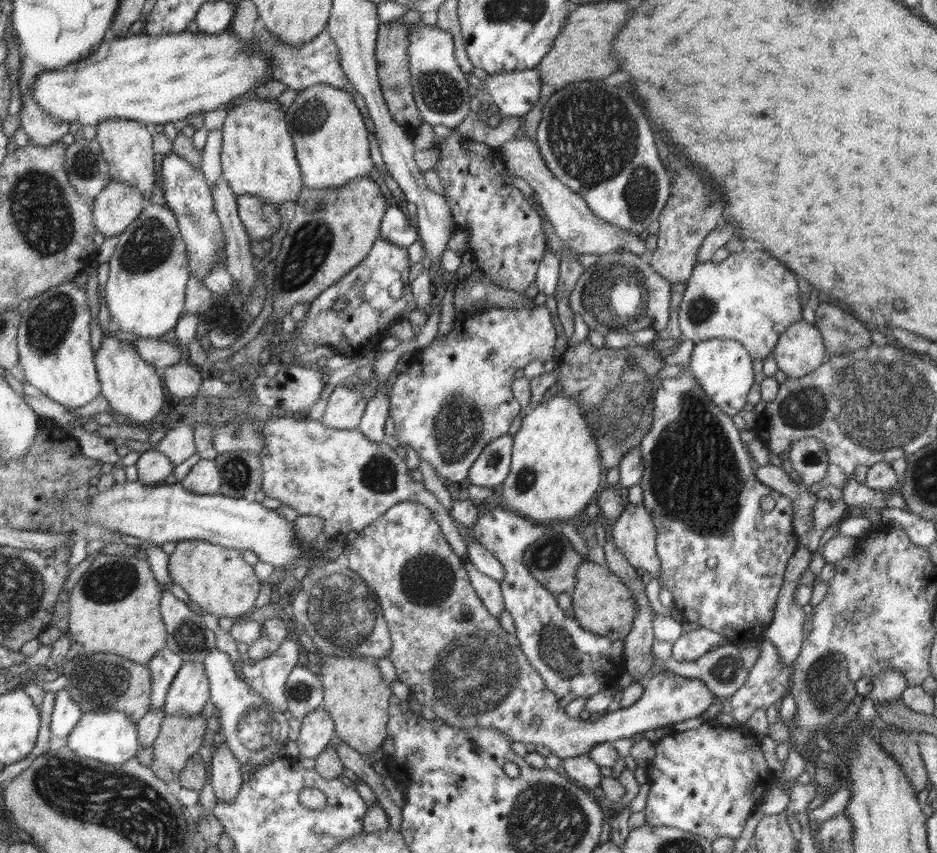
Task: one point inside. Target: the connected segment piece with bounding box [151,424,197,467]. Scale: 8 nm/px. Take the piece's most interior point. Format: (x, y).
(178, 444)

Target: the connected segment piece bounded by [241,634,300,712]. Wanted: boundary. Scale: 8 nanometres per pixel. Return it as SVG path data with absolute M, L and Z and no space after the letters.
M291 634L274 654L256 661L245 658L242 664L242 682L254 690L262 700L279 711L286 711L288 700L285 686L290 672L298 665L300 643Z

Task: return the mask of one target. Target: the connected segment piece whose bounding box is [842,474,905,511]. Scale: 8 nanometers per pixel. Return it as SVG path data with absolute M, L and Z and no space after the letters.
M853 474L842 490L842 499L850 508L860 508L863 511L872 508L880 511L883 507L896 507L905 510L905 500L901 493L887 493L868 488L864 483L858 482Z

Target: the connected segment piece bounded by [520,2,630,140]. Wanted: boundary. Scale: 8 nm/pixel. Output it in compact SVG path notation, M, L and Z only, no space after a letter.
M598 2L598 4L578 4L572 6L571 15L566 18L561 33L554 39L550 52L536 66L540 75L539 101L524 115L520 133L528 140L535 140L537 128L542 118L542 109L549 96L560 87L582 82L582 80L604 80L618 70L616 60L612 58L612 40L620 28L630 18L630 6L624 2Z

